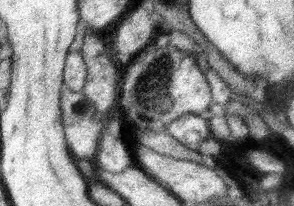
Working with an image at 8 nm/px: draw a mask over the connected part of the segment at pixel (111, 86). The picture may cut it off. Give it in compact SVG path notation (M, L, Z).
M86 28L84 42L78 52L86 64L86 84L82 92L96 106L96 116L106 118L110 108L118 104L122 76L118 76L116 62L106 56L104 42L90 28Z

